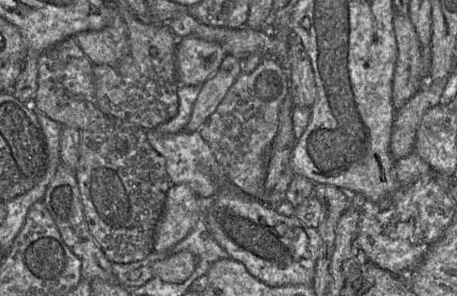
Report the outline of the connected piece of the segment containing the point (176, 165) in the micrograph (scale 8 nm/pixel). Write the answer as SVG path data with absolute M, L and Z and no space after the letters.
M151 129L147 130L147 139L152 148L164 157L166 172L172 184L187 184L200 198L215 196L218 181L225 179L225 172L199 131L183 130L175 134L162 134Z

